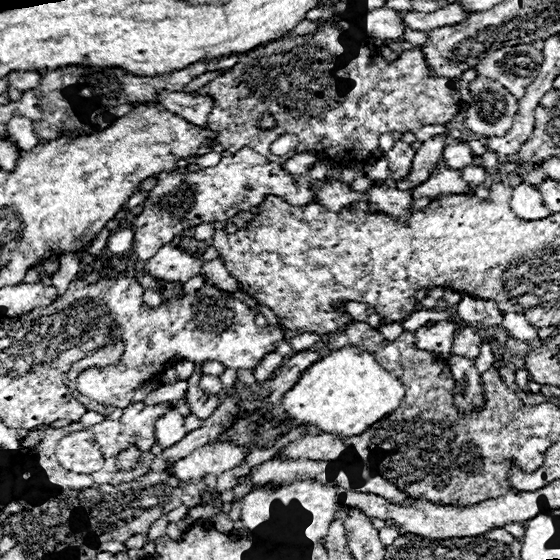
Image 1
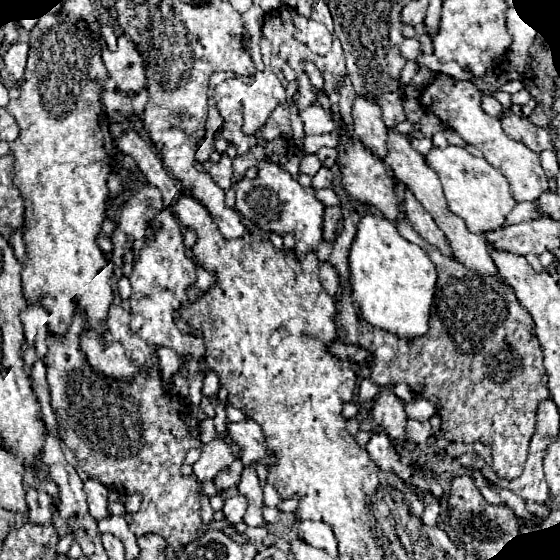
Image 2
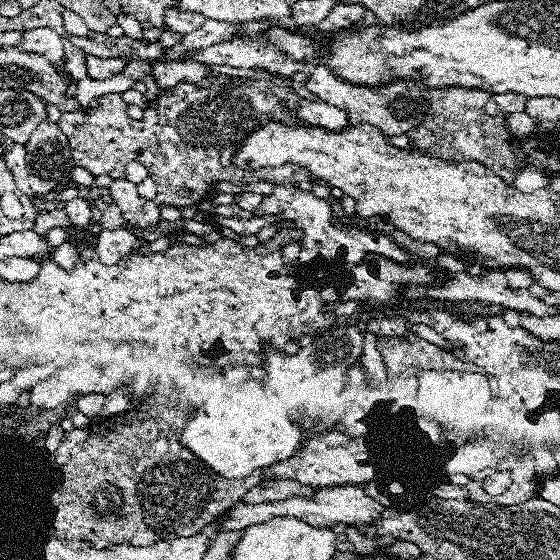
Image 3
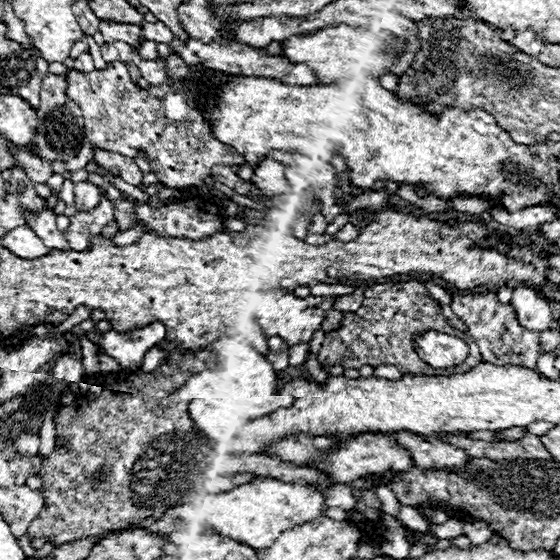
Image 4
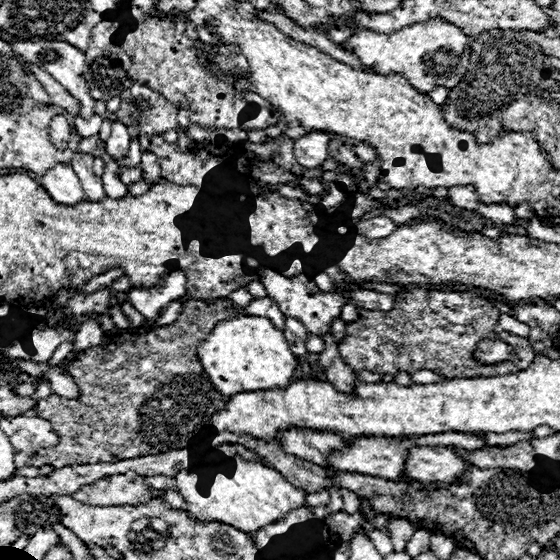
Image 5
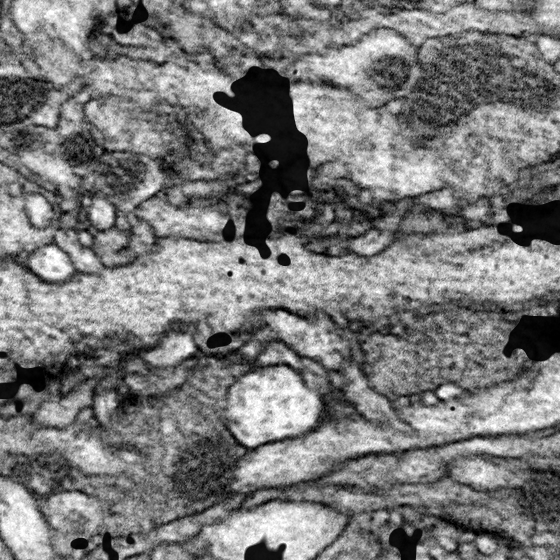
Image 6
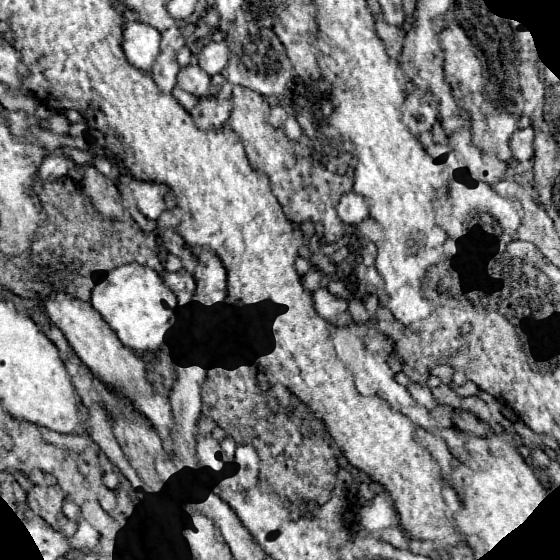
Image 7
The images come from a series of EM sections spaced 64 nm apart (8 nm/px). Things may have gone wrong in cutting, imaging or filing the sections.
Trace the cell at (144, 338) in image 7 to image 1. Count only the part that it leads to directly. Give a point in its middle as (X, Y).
(346, 391)

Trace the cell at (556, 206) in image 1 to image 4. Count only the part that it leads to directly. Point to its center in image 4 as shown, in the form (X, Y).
(44, 222)

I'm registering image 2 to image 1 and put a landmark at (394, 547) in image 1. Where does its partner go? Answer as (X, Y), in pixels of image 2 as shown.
(554, 259)

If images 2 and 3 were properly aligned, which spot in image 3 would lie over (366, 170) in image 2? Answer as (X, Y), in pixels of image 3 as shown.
(341, 462)

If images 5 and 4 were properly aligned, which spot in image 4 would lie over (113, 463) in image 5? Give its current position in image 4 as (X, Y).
(111, 531)

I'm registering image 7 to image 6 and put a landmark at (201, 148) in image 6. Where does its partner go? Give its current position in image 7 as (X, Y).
(327, 110)

